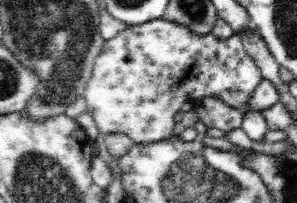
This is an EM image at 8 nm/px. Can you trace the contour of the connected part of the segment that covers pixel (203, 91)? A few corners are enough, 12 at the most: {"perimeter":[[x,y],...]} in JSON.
{"perimeter":[[161,18],[104,41],[83,97],[103,134],[172,135],[187,100],[245,102],[234,34]]}

